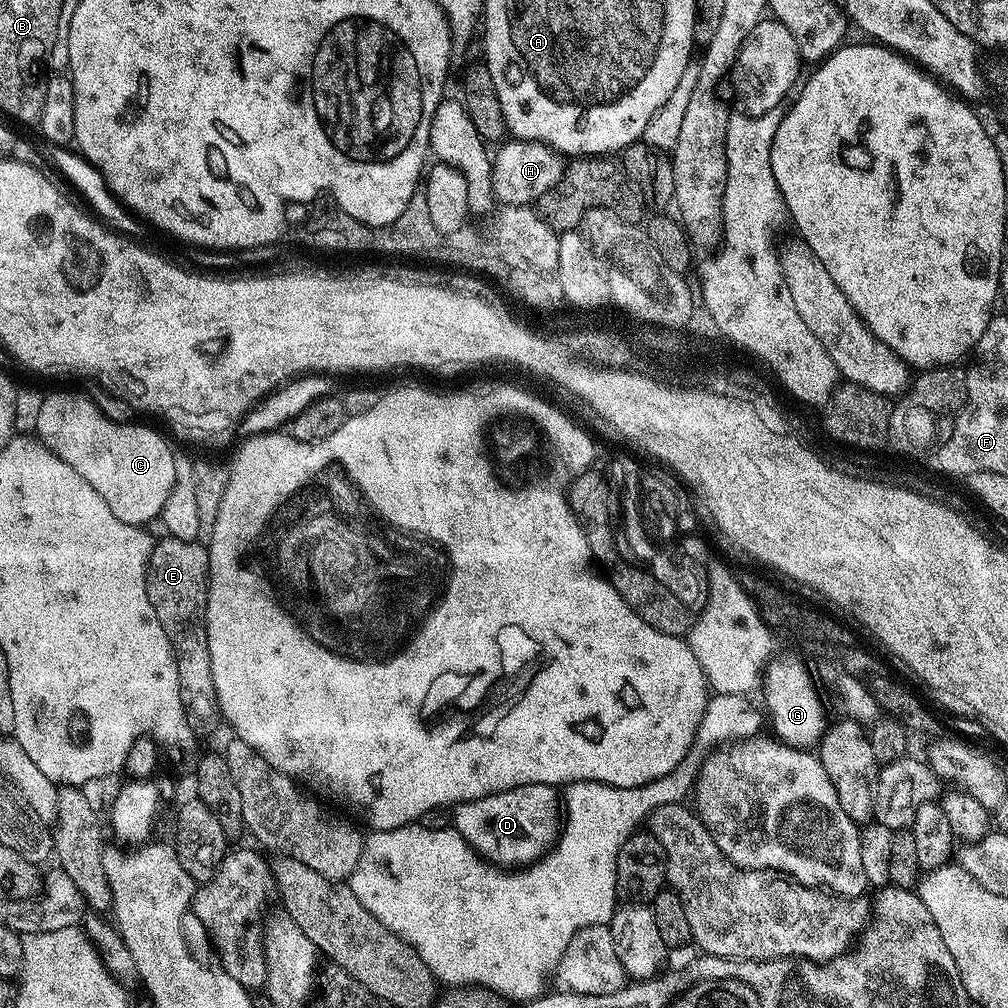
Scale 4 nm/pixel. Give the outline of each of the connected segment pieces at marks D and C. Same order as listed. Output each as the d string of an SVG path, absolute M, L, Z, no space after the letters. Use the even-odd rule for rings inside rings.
M531 784L455 805L450 824L485 860L498 866L518 866L539 859L553 845L561 816L562 800L557 789L550 784Z
M48 392L44 397L44 412L40 412L35 435L50 451L58 454L66 466L78 470L78 474L82 474L82 478L86 478L86 482L98 490L102 502L110 506L118 522L148 526L166 506L166 498L170 498L170 490L176 481L174 448L154 429L144 424L119 424L104 416L103 410L88 396L79 396L76 392Z

